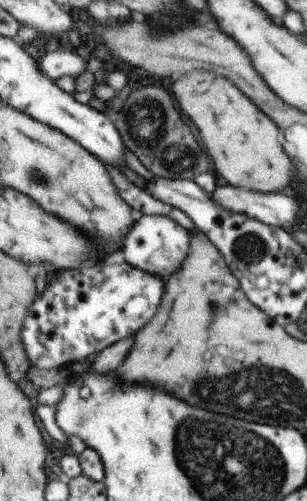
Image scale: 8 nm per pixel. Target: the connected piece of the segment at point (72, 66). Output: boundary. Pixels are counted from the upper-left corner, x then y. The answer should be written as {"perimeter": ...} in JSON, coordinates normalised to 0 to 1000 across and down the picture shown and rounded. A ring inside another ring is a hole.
{"perimeter":[[[195,94],[182,102],[153,104],[127,118],[130,140],[150,144],[150,152],[169,160],[192,160],[202,154],[244,158],[267,144],[280,144],[280,122],[238,98],[212,102]]]}

